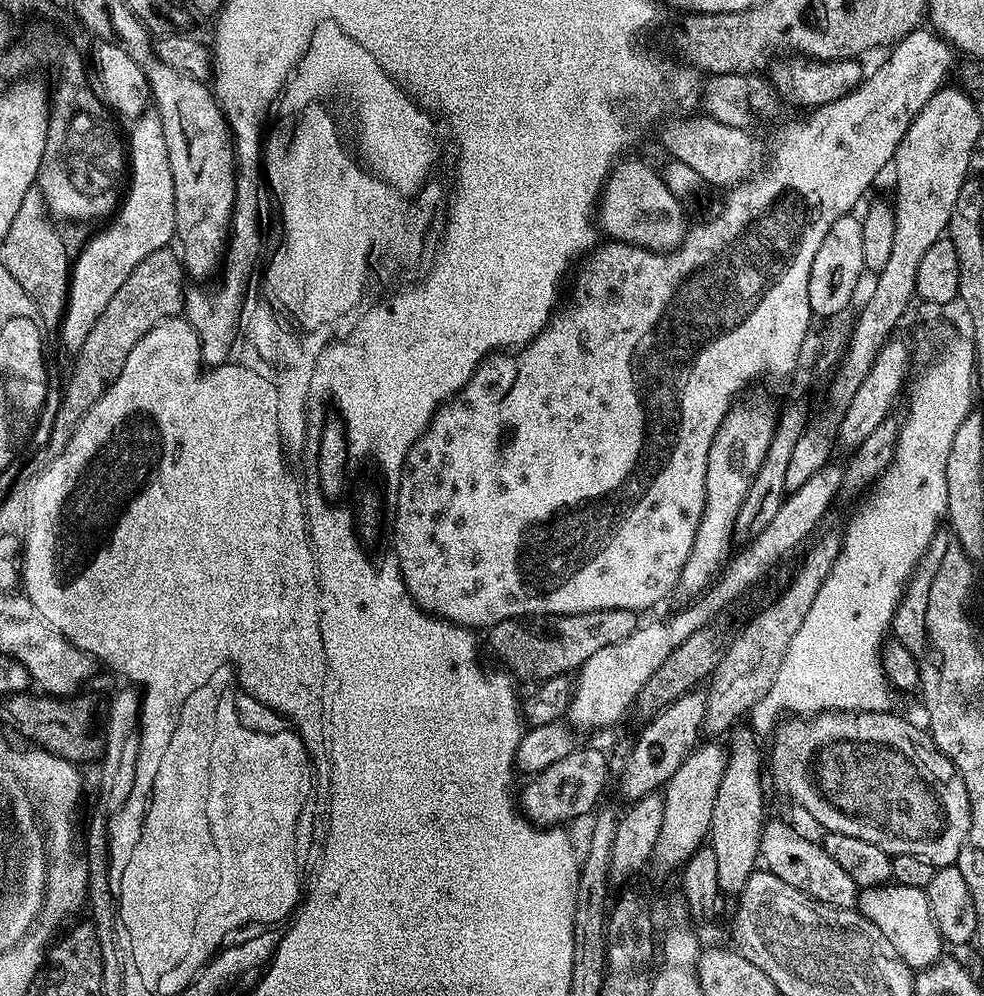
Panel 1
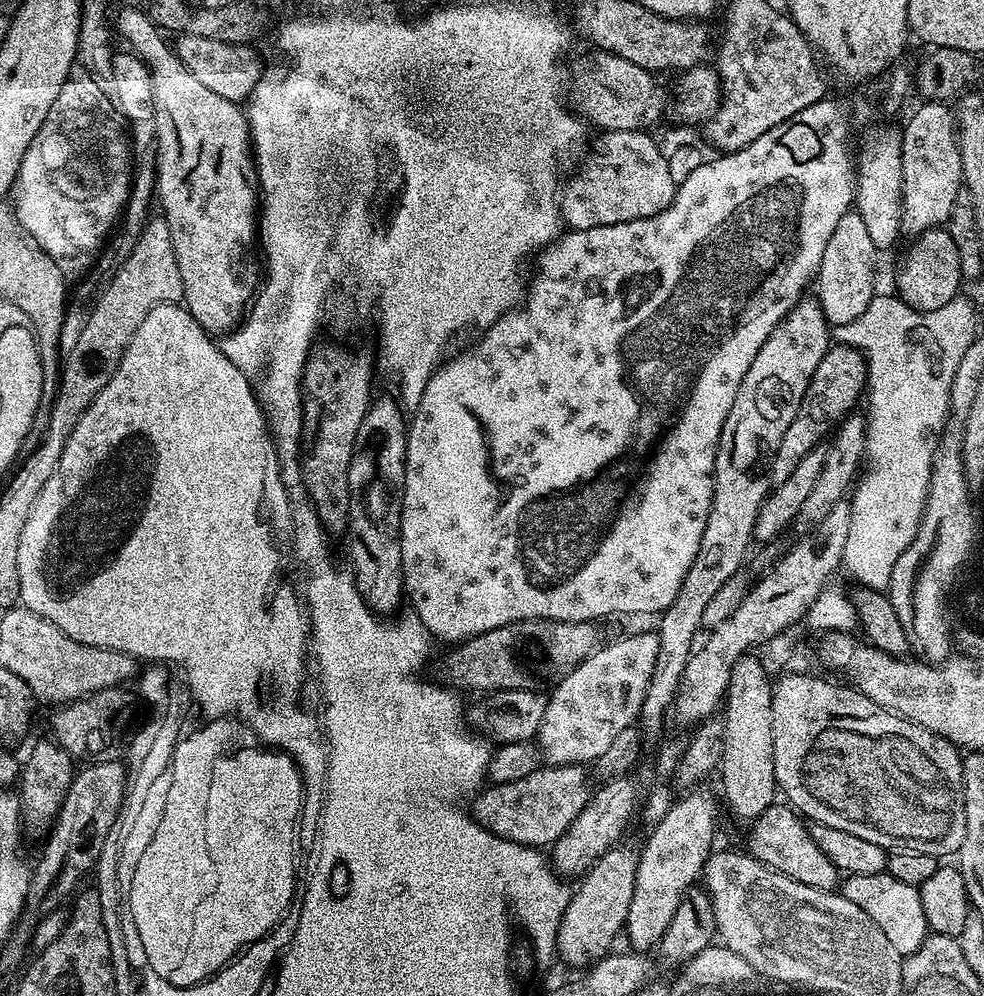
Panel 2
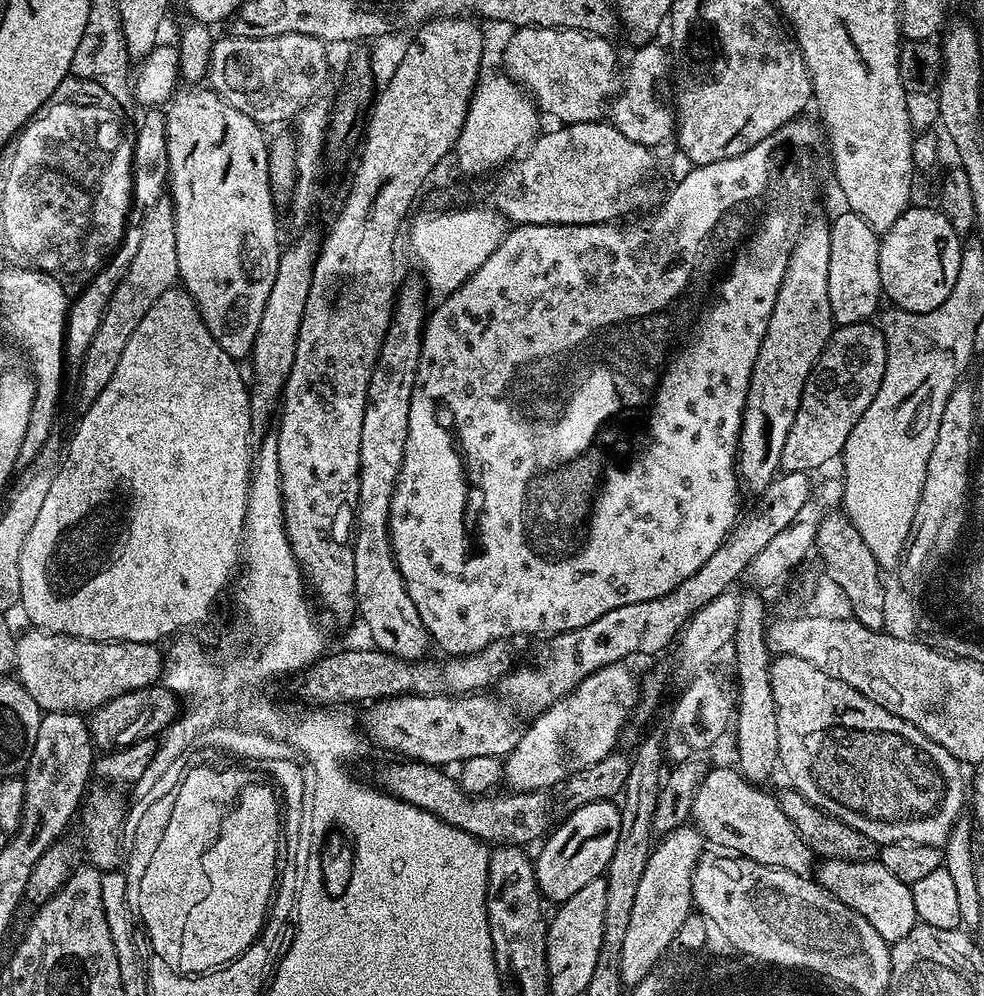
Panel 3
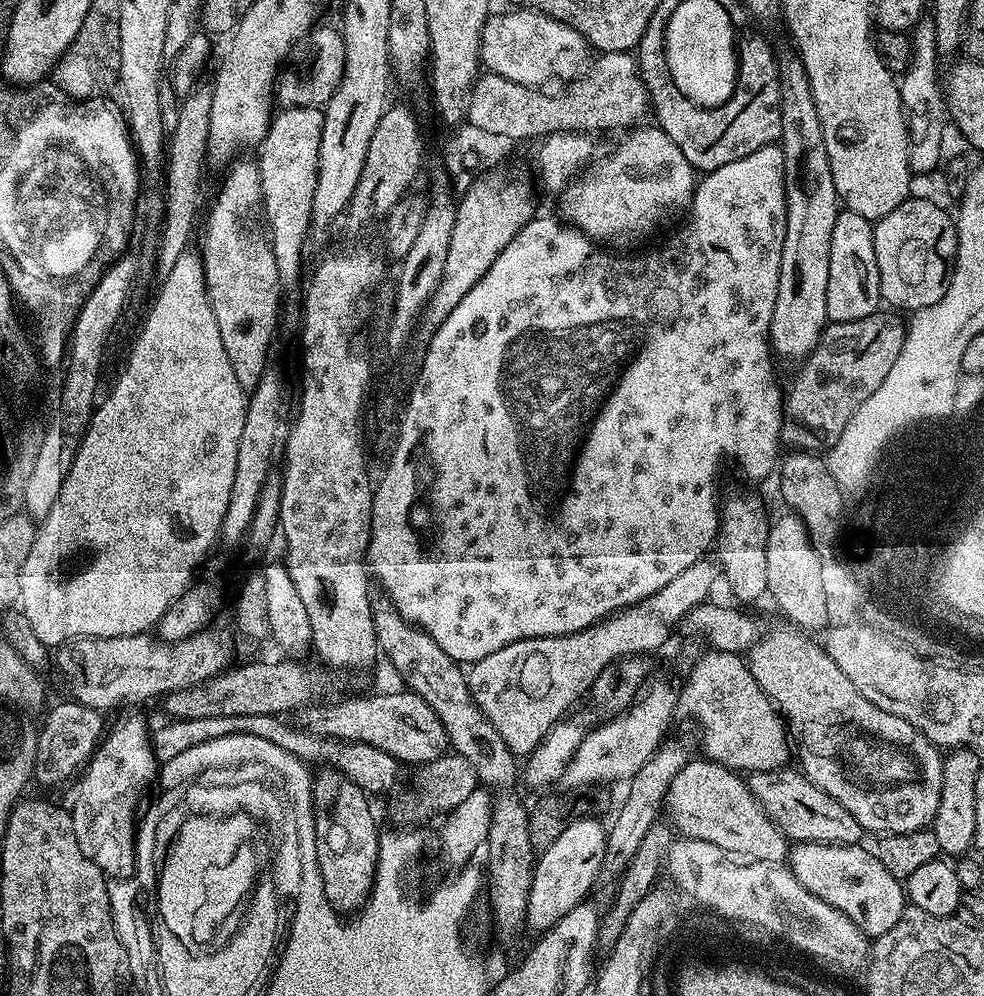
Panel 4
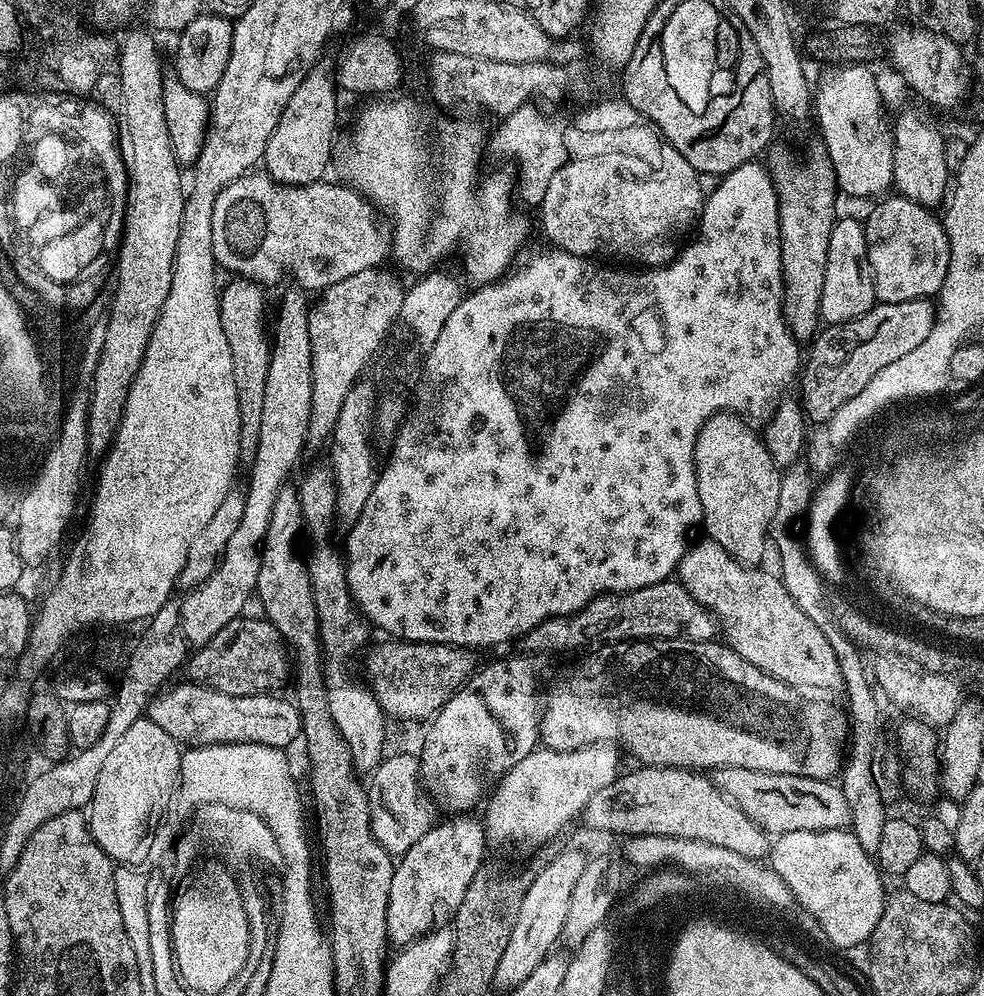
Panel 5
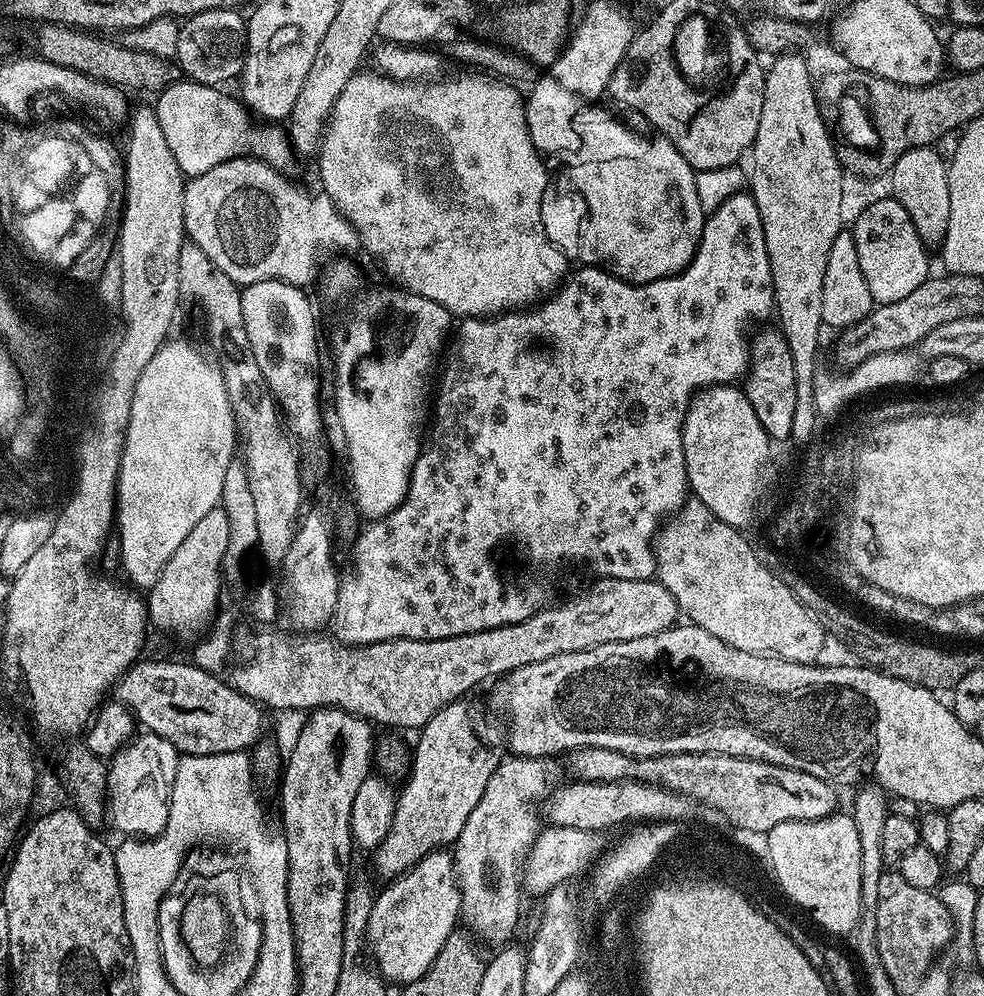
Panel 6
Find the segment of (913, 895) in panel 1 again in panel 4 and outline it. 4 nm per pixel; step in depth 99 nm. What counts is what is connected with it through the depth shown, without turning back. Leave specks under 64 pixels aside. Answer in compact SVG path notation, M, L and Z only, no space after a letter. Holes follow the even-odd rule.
M800 842L789 851L786 864L792 869L794 878L798 878L798 882L802 882L802 886L806 886L806 890L810 890L810 894L814 894L818 898L822 898L822 902L834 906L834 910L838 910L846 918L850 918L850 922L854 922L854 926L861 928L865 936L869 938L886 934L886 930L890 930L890 926L894 926L894 922L898 922L898 918L902 918L906 907L905 885L896 880L894 874L890 874L890 870L886 870L886 866L882 866L882 862L878 862L875 851L868 849L867 852L860 844L806 844Z

